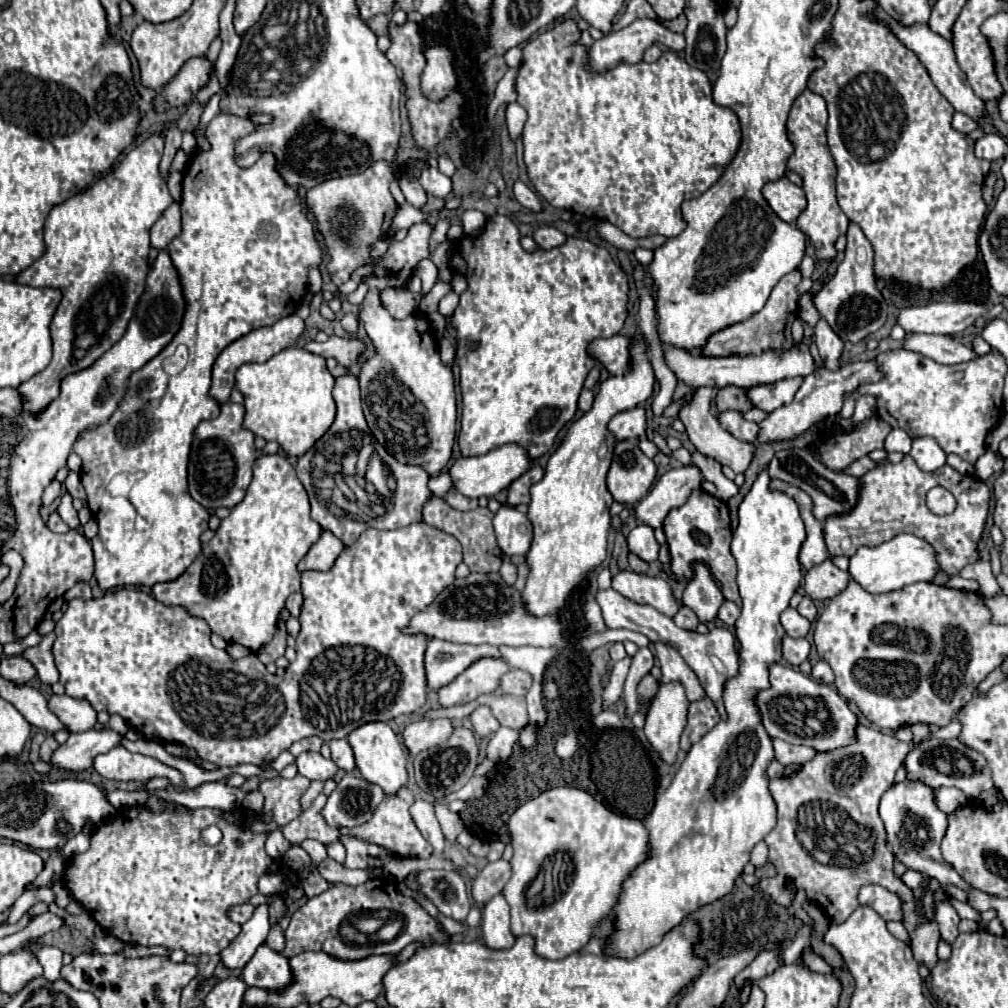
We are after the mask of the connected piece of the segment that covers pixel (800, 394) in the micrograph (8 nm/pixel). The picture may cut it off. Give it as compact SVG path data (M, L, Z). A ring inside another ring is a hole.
M875 359L849 363L849 365L841 367L841 371L829 371L825 367L821 367L821 371L813 371L813 375L805 377L803 385L799 387L799 391L795 393L795 399L789 405L779 407L777 411L771 411L759 423L761 431L757 433L757 441L759 443L795 441L805 431L809 431L815 423L823 421L825 417L831 417L831 415L839 413L841 411L841 399L845 399L845 391L853 391L855 393L861 383L875 383L877 379L881 379L881 369L877 367Z

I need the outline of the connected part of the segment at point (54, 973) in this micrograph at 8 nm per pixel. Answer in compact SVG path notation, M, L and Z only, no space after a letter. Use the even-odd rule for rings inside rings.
M41 947L37 951L37 959L39 963L45 967L45 977L49 981L55 981L59 977L59 971L61 971L61 957L63 957L63 951L59 947Z

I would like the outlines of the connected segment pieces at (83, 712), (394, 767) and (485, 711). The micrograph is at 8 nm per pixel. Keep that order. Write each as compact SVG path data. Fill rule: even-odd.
M53 695L47 705L71 733L83 733L97 723L97 713L87 701L73 699L69 695Z
M373 721L365 723L357 729L353 729L347 737L349 745L355 753L355 765L359 767L361 775L369 783L377 783L387 795L395 795L401 787L407 785L407 769L405 769L405 753L401 747L401 741L397 739L395 731L389 727L389 723Z
M479 705L471 713L471 723L475 727L475 735L477 737L489 737L491 733L495 733L501 727L499 721L493 717L493 713L491 713L491 709L487 705Z

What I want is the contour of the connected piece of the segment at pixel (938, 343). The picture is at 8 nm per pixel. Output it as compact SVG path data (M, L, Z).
M914 333L905 340L903 348L908 351L921 353L931 357L937 363L953 365L953 363L965 363L969 359L977 359L977 353L963 343L955 341L949 335L936 335L927 333Z

